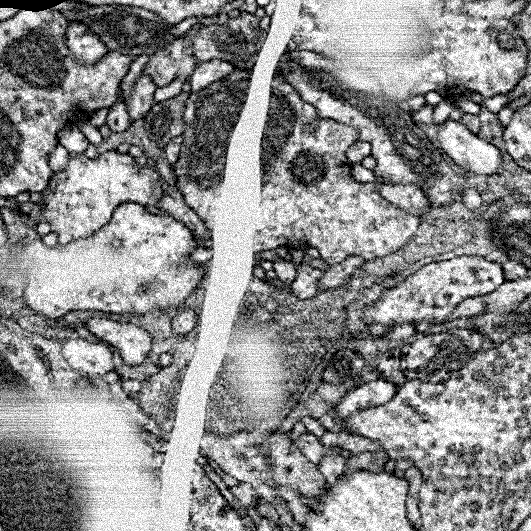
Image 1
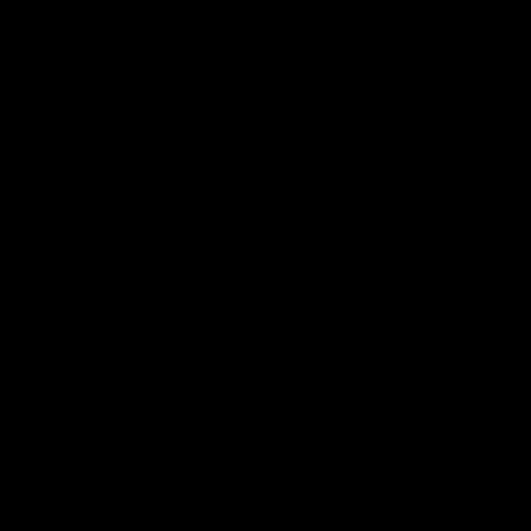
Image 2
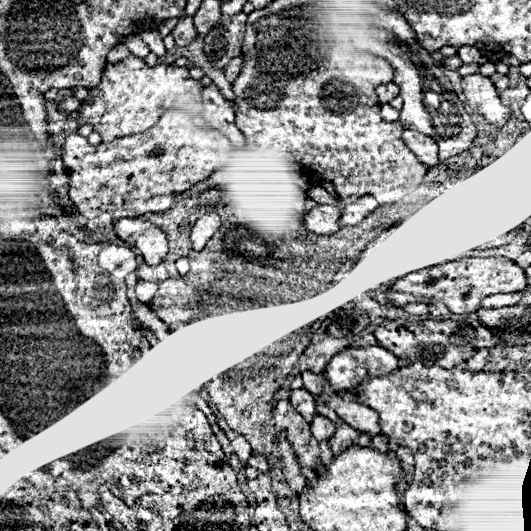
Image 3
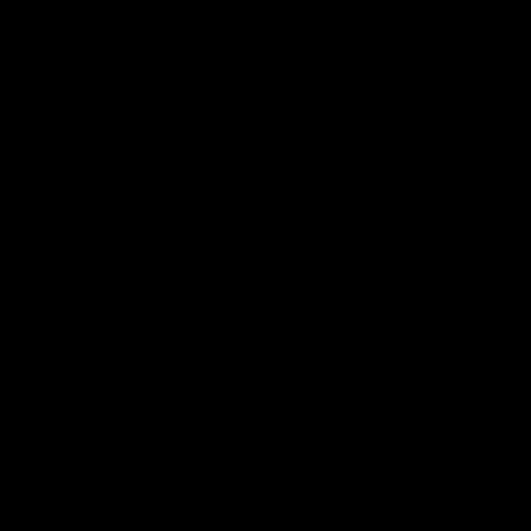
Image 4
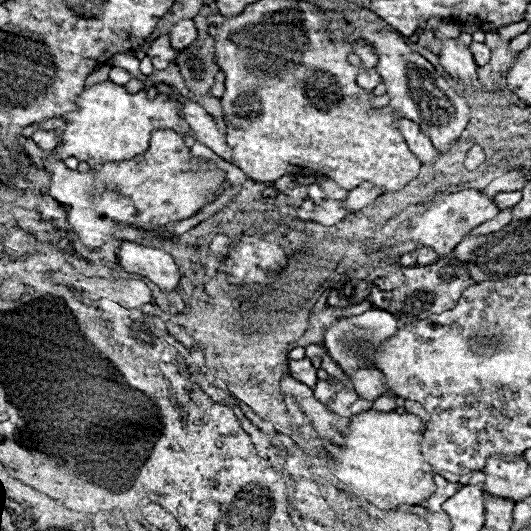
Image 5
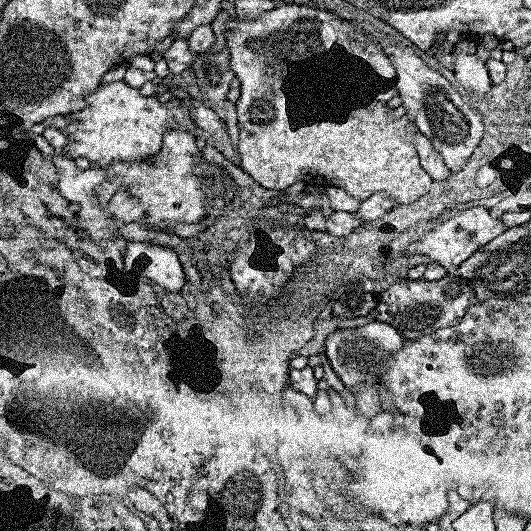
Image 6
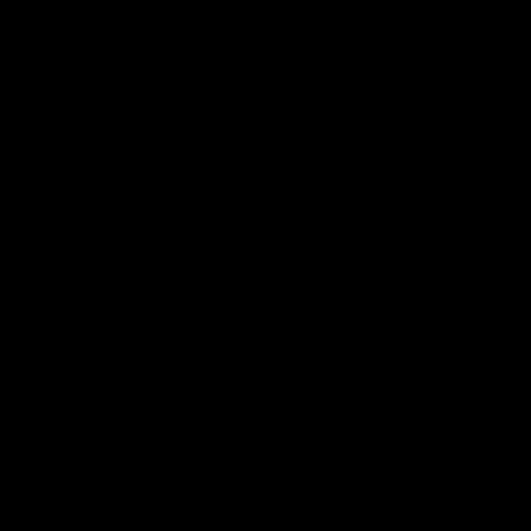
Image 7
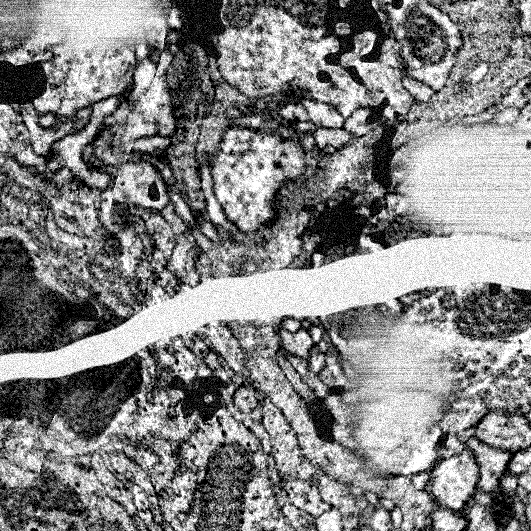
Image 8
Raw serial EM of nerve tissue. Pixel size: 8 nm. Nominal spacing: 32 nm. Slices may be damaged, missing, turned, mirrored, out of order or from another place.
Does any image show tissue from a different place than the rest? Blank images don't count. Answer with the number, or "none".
none

